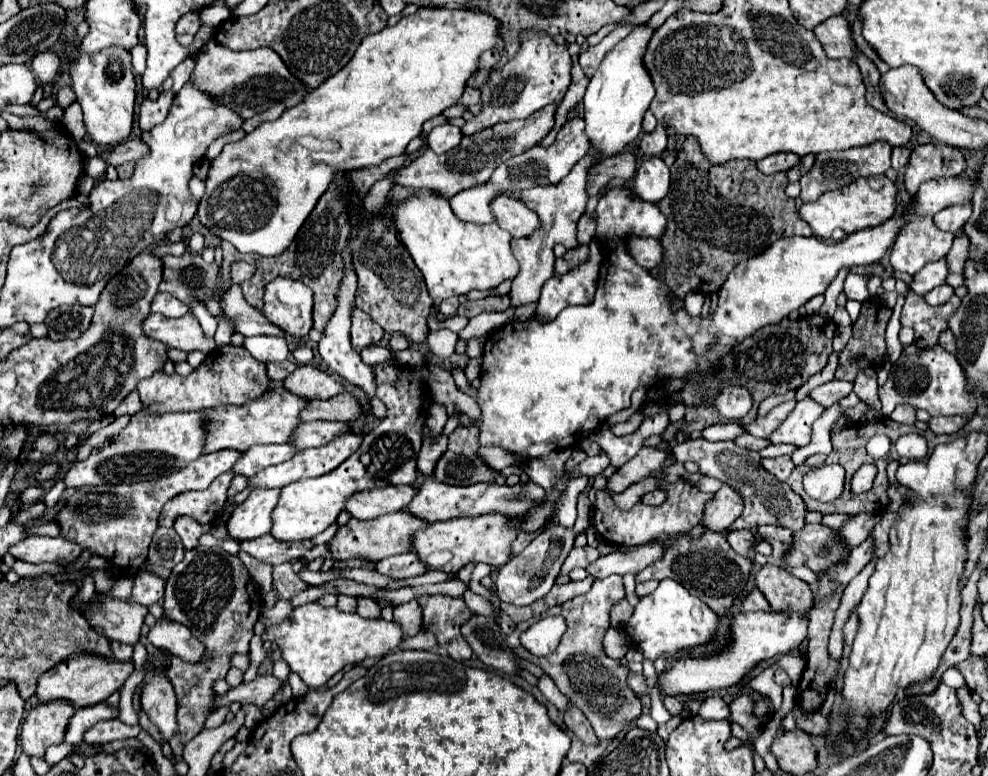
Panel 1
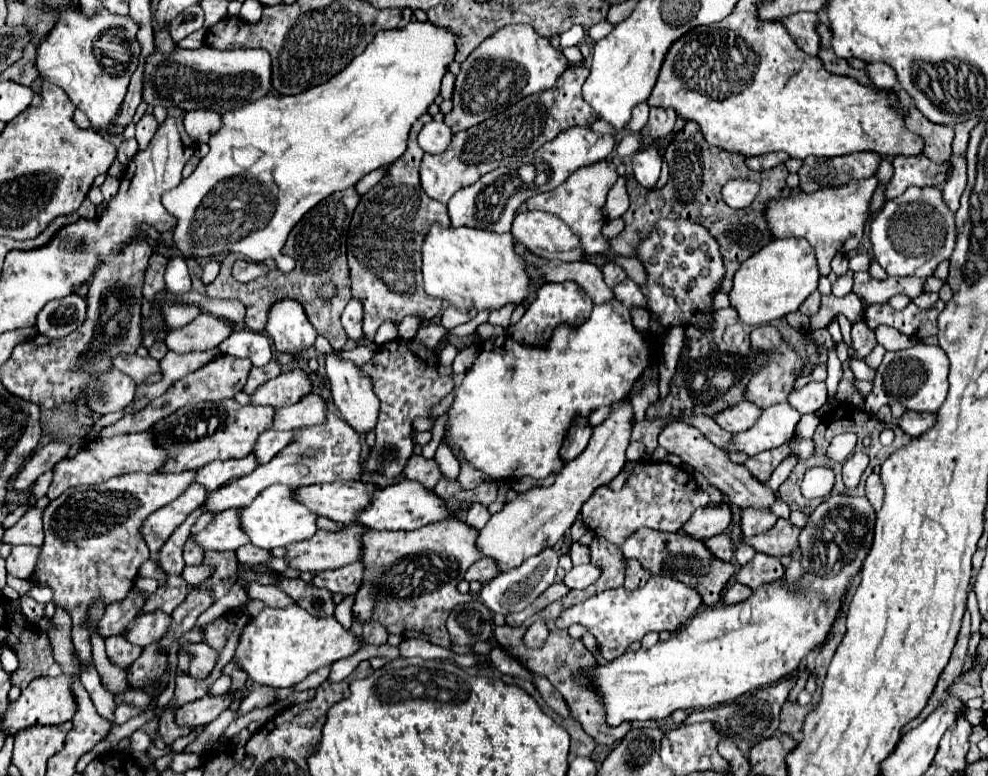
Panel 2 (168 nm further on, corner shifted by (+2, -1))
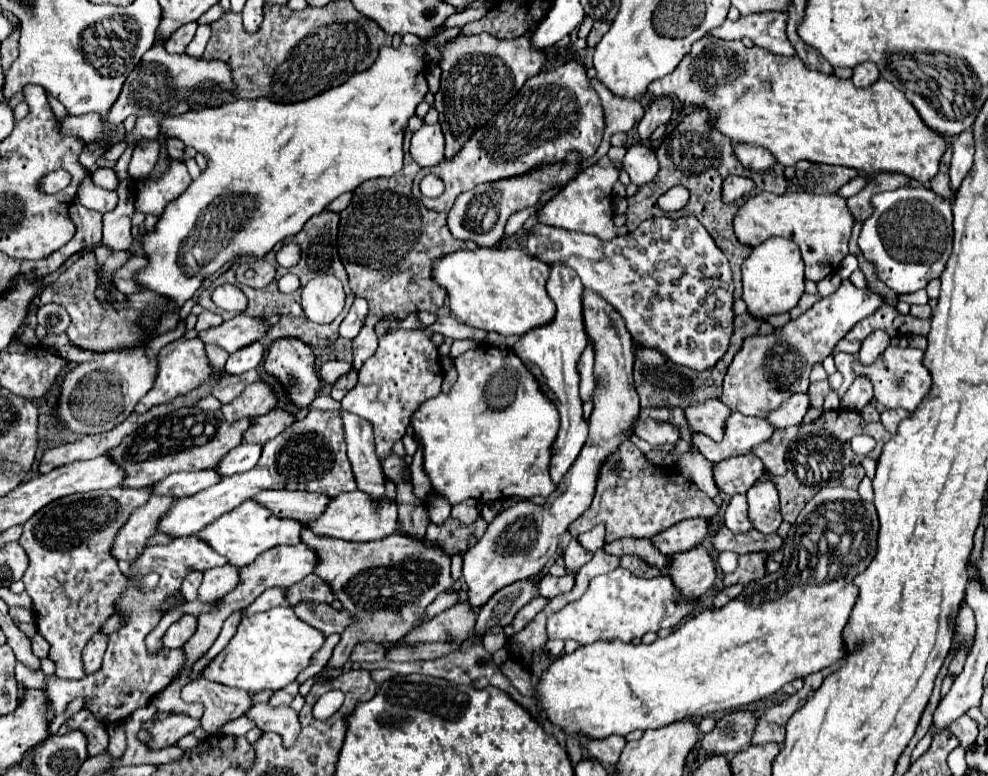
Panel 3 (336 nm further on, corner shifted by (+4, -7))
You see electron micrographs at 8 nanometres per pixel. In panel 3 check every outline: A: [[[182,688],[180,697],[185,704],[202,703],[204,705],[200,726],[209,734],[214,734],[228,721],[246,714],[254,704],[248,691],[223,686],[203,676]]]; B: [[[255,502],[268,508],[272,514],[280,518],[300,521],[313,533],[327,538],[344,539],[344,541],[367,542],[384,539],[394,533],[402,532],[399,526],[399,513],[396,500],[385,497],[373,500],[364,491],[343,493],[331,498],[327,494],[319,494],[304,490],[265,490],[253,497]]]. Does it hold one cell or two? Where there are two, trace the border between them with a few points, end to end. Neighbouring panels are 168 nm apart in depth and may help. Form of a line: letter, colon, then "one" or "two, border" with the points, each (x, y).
A: one
B: two, border (332, 498), (317, 518), (311, 519), (305, 524)

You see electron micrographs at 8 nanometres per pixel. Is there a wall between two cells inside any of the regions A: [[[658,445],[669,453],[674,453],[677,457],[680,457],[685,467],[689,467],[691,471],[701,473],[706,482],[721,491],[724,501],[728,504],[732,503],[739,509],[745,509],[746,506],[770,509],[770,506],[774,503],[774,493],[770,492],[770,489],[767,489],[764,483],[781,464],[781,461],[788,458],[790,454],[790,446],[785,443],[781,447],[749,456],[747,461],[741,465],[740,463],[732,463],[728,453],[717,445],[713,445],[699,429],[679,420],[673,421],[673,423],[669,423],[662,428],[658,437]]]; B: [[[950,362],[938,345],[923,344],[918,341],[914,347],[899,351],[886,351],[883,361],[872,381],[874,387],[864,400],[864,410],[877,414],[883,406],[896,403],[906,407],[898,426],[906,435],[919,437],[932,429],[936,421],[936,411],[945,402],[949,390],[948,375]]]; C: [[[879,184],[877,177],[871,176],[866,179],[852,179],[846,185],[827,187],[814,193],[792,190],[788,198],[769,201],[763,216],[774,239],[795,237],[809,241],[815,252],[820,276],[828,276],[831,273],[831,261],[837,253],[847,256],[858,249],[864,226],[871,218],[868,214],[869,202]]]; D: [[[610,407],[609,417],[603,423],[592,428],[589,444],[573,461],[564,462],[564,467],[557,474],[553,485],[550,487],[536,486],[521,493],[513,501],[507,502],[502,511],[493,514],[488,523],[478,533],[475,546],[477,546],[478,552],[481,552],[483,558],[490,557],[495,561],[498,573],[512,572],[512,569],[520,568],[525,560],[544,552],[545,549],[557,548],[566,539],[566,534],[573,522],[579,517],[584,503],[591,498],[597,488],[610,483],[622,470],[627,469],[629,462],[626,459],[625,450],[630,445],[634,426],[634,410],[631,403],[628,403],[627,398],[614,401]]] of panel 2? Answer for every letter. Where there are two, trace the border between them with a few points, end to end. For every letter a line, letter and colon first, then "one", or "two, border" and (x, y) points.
A: two, border (742, 463), (748, 472), (763, 484)
B: two, border (906, 410), (912, 409), (935, 413)
C: one
D: one

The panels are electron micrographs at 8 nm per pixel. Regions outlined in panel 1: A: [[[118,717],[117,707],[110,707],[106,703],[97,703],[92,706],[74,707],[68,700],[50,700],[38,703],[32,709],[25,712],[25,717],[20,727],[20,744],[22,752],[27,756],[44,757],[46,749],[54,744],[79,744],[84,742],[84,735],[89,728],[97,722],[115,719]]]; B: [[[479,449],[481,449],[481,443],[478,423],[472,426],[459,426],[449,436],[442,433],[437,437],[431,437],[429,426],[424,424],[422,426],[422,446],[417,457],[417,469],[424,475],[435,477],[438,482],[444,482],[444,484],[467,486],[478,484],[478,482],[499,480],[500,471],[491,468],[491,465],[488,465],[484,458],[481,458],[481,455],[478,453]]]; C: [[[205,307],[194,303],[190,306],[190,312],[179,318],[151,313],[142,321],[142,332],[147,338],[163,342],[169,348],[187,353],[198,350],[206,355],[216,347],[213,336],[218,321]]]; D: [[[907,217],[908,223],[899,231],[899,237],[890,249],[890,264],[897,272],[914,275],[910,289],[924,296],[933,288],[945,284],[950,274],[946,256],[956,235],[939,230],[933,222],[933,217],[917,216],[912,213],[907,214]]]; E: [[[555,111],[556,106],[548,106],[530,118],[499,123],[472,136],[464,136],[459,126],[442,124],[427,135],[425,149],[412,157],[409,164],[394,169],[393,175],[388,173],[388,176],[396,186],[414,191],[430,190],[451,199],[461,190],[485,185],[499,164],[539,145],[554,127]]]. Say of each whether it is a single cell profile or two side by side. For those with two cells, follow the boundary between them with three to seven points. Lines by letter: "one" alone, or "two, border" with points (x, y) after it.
A: two, border (76, 707), (66, 725), (63, 742)
B: two, border (448, 436), (446, 449), (436, 461), (432, 475)
C: two, border (190, 312), (197, 320), (201, 331), (208, 338), (212, 339)
D: two, border (945, 257), (927, 263), (914, 275)
E: two, border (464, 136), (456, 146), (444, 153), (438, 154), (426, 148)

